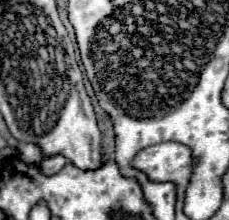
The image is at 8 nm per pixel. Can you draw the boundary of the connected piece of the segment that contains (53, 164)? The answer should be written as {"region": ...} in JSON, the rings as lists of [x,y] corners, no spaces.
{"region":[[[51,155],[41,161],[41,171],[43,173],[57,173],[61,169],[61,165],[65,165],[65,163],[67,163],[67,159],[63,155]]]}

